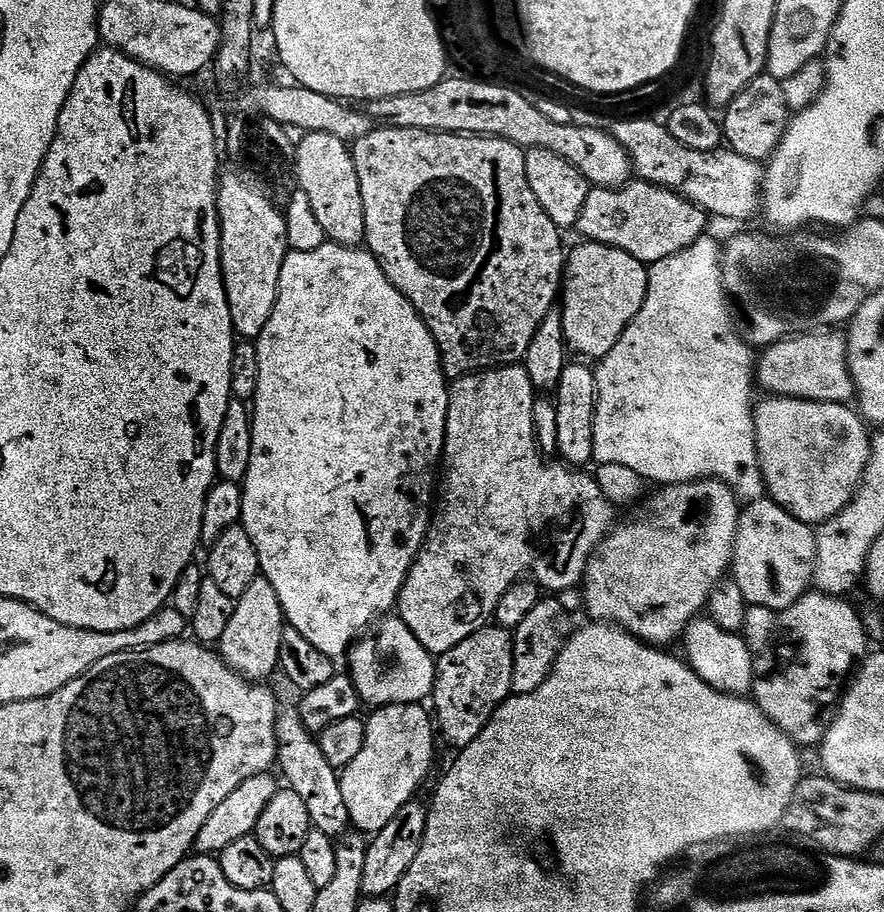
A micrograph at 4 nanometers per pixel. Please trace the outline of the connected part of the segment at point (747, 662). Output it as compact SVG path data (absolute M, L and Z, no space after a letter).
M697 618L685 630L683 644L686 662L696 671L698 678L702 678L702 682L728 696L747 697L751 693L752 680L756 677L756 661L740 635L722 630L722 626L713 620Z

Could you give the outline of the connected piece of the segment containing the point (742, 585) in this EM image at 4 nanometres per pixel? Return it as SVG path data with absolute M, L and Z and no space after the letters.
M758 498L753 504L743 505L736 531L736 545L732 551L730 576L738 582L738 590L742 590L742 598L748 605L766 606L775 610L777 614L783 612L802 599L805 592L813 587L812 569L815 567L816 533L813 525L804 524L794 518L770 498Z

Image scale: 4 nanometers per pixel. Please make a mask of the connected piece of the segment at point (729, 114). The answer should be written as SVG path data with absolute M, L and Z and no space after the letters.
M767 74L752 79L723 109L722 136L727 147L761 162L767 161L782 142L790 123L790 113L786 106L786 94L782 94L782 83Z

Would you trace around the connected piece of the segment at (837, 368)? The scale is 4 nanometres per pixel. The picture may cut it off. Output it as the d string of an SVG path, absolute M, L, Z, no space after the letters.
M817 330L815 332L806 332L802 336L791 336L788 340L779 340L776 344L769 344L767 348L759 353L758 363L754 368L754 380L757 385L760 384L765 388L765 393L773 396L789 396L795 400L817 400L818 402L826 402L827 404L842 404L851 401L854 396L852 386L852 376L848 372L848 341L843 335L840 336L836 330Z

